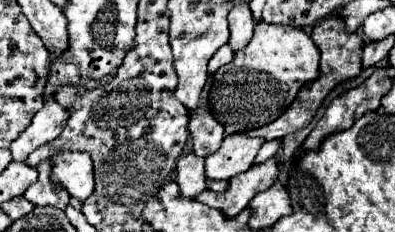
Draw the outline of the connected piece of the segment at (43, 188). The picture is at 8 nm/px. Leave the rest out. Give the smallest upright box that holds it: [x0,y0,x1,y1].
[23,160,69,210]

